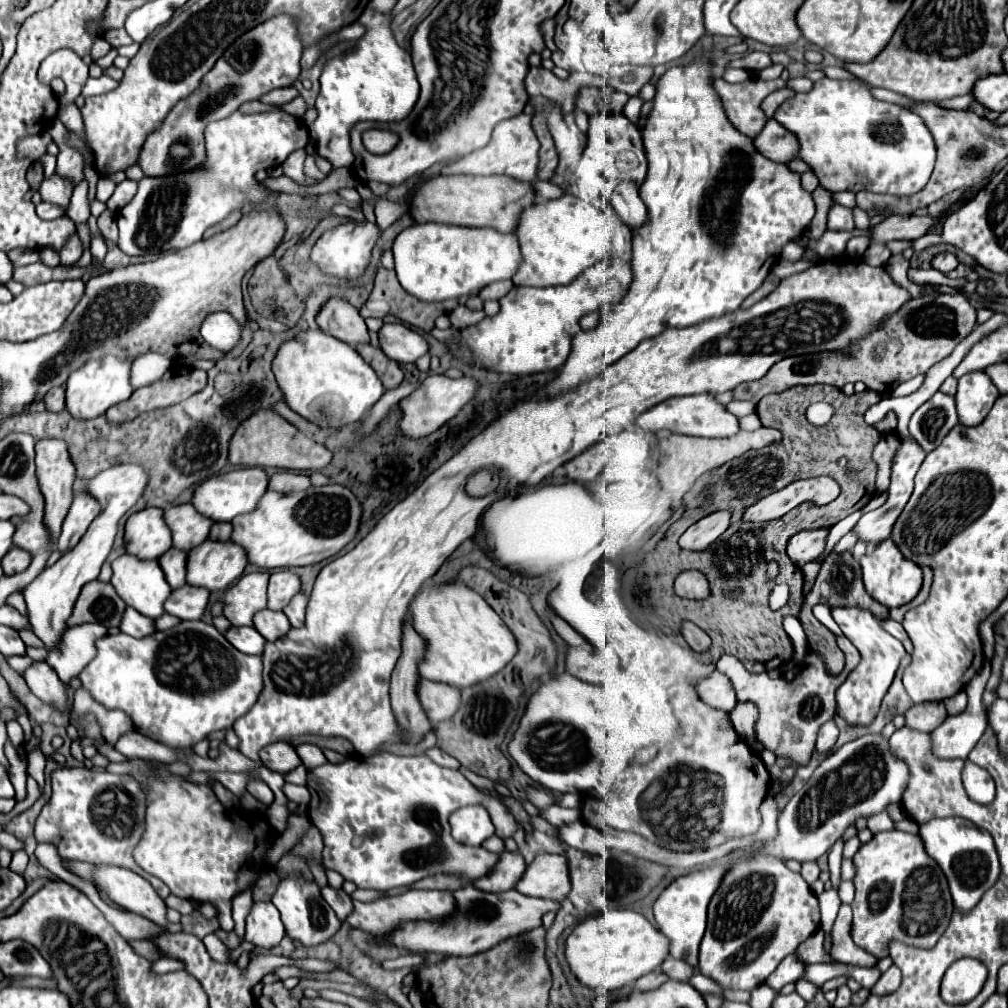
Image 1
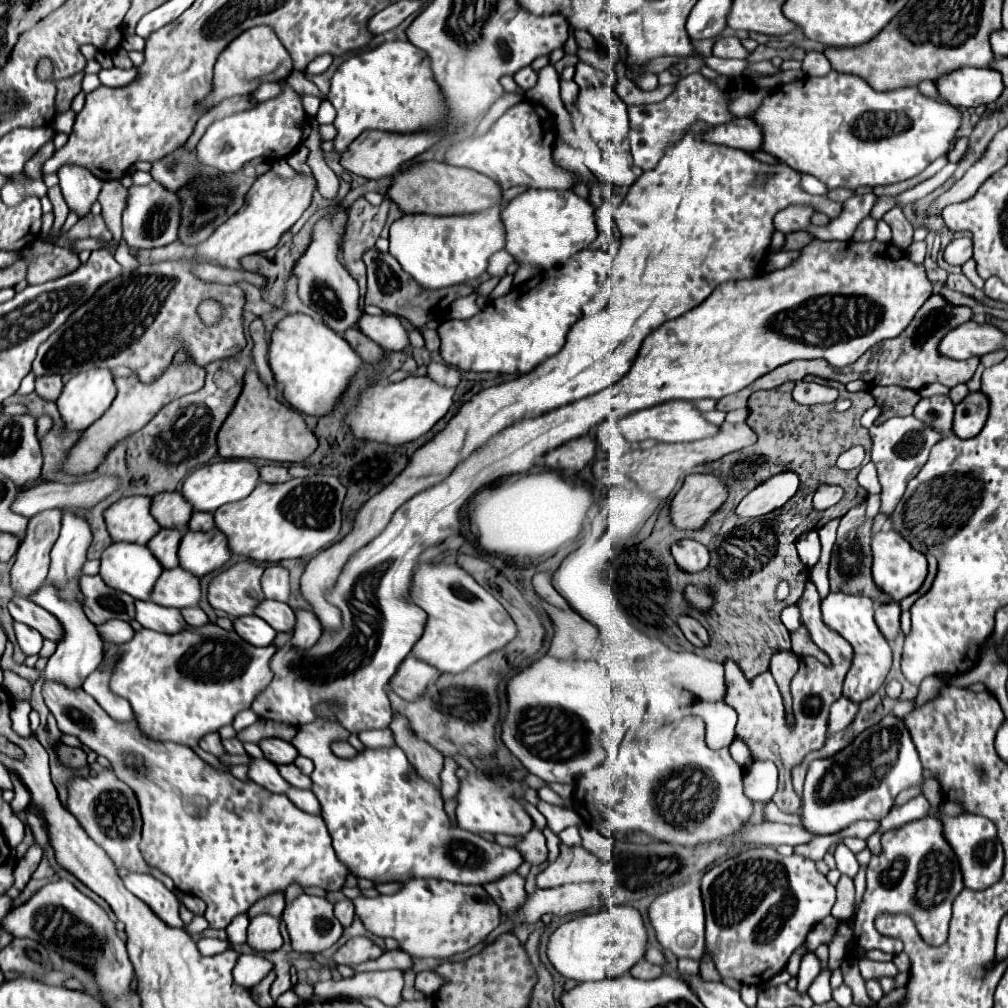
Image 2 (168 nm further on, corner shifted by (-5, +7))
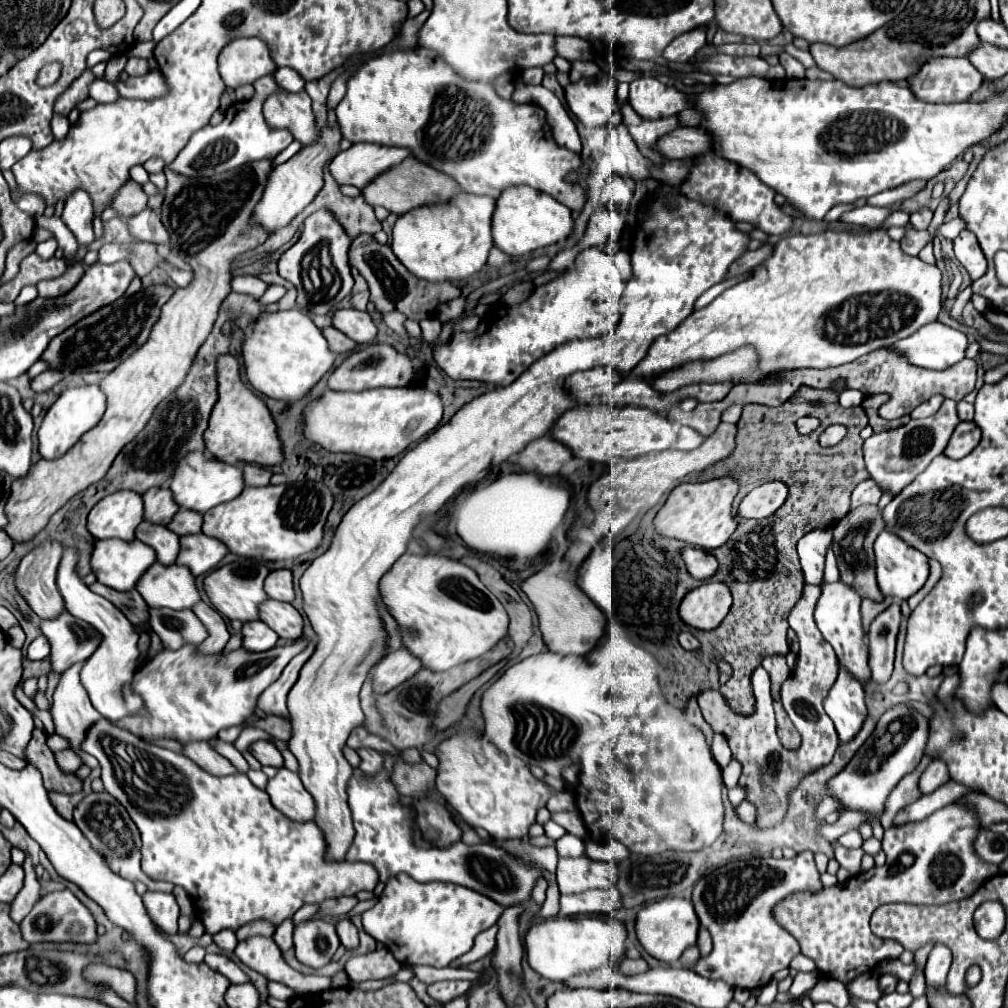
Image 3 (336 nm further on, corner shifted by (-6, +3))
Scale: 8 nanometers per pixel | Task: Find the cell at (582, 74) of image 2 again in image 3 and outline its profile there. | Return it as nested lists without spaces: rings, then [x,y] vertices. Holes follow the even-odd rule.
[[[577,60],[577,62],[571,62],[571,70],[569,70],[569,78],[571,82],[577,82],[581,78],[593,78],[597,76],[599,68],[595,62],[583,62],[583,60]]]

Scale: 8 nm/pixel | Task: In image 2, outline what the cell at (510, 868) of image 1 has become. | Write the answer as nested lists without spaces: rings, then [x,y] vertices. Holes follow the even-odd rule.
[[[518,872],[502,876],[502,880],[494,880],[492,884],[484,884],[484,890],[492,896],[492,900],[496,900],[496,904],[504,912],[518,908],[526,898],[524,878]]]

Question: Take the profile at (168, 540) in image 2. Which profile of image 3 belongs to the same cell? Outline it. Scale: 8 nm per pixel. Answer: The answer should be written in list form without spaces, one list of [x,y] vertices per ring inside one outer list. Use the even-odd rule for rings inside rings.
[[[143,520],[137,526],[135,538],[145,542],[147,546],[151,546],[157,554],[157,562],[161,562],[165,566],[173,564],[177,554],[179,554],[179,538],[167,526],[157,526],[157,524],[151,524],[151,522]]]

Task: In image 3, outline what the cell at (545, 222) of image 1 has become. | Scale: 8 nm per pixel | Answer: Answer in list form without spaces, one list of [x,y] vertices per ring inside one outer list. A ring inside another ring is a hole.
[[[529,186],[505,188],[497,198],[497,210],[493,212],[493,244],[509,256],[523,256],[531,250],[555,244],[567,238],[573,230],[571,210],[557,202],[555,198],[537,192]]]

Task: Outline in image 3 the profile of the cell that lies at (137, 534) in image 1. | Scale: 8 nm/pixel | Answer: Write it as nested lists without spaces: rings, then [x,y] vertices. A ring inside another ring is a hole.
[[[113,492],[99,500],[87,520],[89,534],[99,540],[133,540],[135,528],[143,520],[143,500],[137,492]]]

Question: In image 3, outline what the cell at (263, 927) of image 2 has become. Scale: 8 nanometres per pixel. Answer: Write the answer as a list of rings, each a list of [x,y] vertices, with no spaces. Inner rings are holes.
[[[255,936],[245,942],[239,942],[235,954],[251,970],[263,974],[267,980],[275,980],[293,988],[297,994],[317,994],[331,988],[331,978],[327,976],[305,978],[301,972],[293,970],[283,960],[279,946],[271,938]]]

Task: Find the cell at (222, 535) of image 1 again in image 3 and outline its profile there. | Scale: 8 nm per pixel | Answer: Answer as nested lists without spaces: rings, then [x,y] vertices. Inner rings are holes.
[[[179,510],[167,526],[177,536],[185,536],[185,534],[197,534],[197,532],[201,532],[201,524],[203,524],[203,516],[199,512]]]

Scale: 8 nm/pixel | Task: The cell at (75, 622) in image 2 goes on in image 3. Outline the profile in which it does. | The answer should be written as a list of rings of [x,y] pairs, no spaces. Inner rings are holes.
[[[75,664],[75,666],[71,666],[69,670],[65,670],[65,672],[61,674],[59,686],[57,686],[55,694],[53,694],[51,716],[53,716],[53,720],[55,720],[55,730],[57,730],[57,734],[63,736],[63,738],[67,738],[69,750],[73,750],[73,752],[81,758],[81,762],[83,762],[85,766],[95,768],[95,766],[99,766],[99,762],[97,762],[91,754],[87,754],[87,752],[81,750],[81,742],[85,740],[87,730],[99,720],[99,714],[97,714],[95,708],[91,706],[89,696],[87,696],[85,688],[83,688],[83,684],[81,684],[81,680],[79,680],[79,670],[81,670],[81,666],[83,666],[83,664]]]

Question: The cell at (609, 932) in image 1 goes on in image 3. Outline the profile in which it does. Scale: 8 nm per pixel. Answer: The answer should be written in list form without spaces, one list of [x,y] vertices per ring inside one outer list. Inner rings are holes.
[[[547,918],[537,920],[525,934],[525,952],[529,966],[547,980],[563,982],[573,974],[595,970],[599,966],[617,968],[625,956],[627,932],[623,922],[601,918]]]

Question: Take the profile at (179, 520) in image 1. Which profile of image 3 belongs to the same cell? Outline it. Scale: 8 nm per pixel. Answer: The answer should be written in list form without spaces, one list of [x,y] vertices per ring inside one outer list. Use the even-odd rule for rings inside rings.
[[[151,488],[143,498],[143,518],[153,524],[169,524],[179,506],[175,504],[169,488]]]

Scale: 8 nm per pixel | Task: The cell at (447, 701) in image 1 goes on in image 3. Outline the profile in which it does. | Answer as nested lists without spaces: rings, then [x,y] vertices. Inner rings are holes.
[[[407,648],[389,652],[373,666],[373,674],[371,674],[373,690],[377,694],[385,694],[391,688],[399,686],[401,682],[409,680],[409,676],[413,676],[419,668],[421,668],[421,660],[417,660]]]

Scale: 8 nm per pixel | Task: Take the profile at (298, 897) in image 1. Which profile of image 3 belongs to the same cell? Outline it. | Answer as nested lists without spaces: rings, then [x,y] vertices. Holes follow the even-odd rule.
[[[313,918],[295,928],[293,946],[297,960],[317,970],[333,960],[333,954],[339,948],[339,938],[331,922]]]

